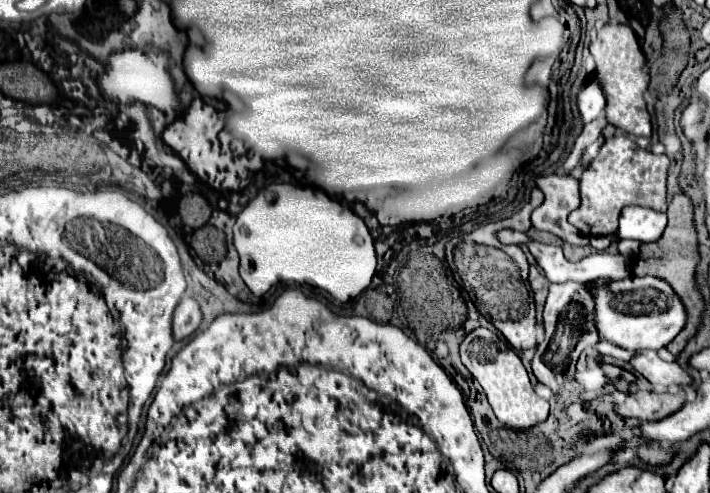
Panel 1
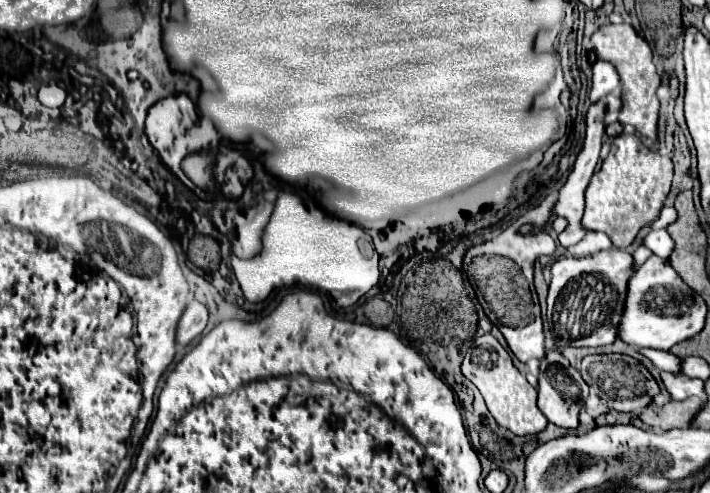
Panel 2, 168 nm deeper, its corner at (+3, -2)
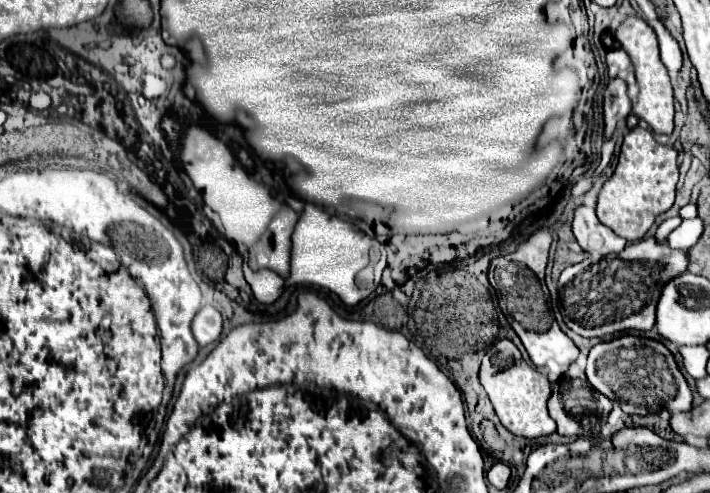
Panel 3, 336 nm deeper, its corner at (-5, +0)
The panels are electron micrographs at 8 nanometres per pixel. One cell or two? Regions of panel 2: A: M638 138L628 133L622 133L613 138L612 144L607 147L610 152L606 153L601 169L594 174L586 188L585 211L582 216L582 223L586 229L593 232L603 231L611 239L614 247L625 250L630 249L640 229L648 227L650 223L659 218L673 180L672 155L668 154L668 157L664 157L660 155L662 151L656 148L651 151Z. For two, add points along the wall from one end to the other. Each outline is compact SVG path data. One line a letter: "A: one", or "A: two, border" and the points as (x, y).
A: one

